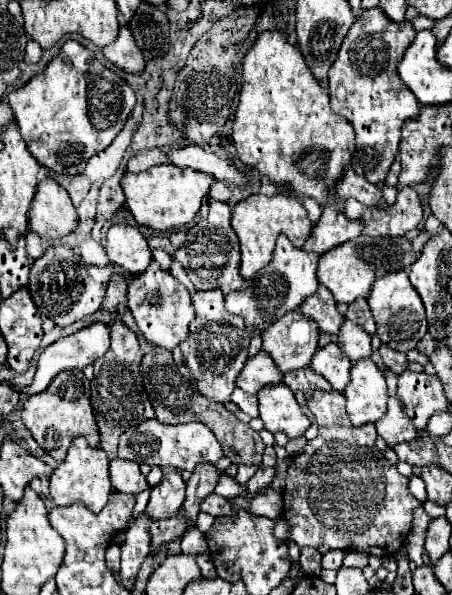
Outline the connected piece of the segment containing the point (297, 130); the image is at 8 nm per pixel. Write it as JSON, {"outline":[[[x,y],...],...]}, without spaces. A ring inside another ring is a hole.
{"outline":[[[264,31],[244,55],[242,91],[232,129],[234,147],[248,169],[260,171],[260,175],[270,183],[288,183],[296,195],[310,195],[320,205],[328,203],[328,187],[332,187],[342,175],[344,165],[350,163],[350,153],[354,151],[354,131],[350,123],[340,115],[334,115],[326,89],[318,79],[314,79],[314,73],[306,67],[306,61],[298,51],[298,45],[288,41],[286,31]]]}

